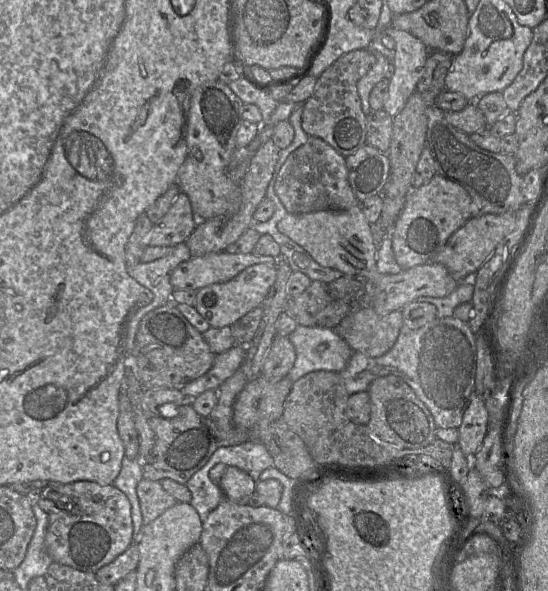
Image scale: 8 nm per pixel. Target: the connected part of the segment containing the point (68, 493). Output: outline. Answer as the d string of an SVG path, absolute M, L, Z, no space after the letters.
M76 481L57 487L58 500L48 513L45 546L52 561L95 573L133 543L133 522L128 497L113 485Z

